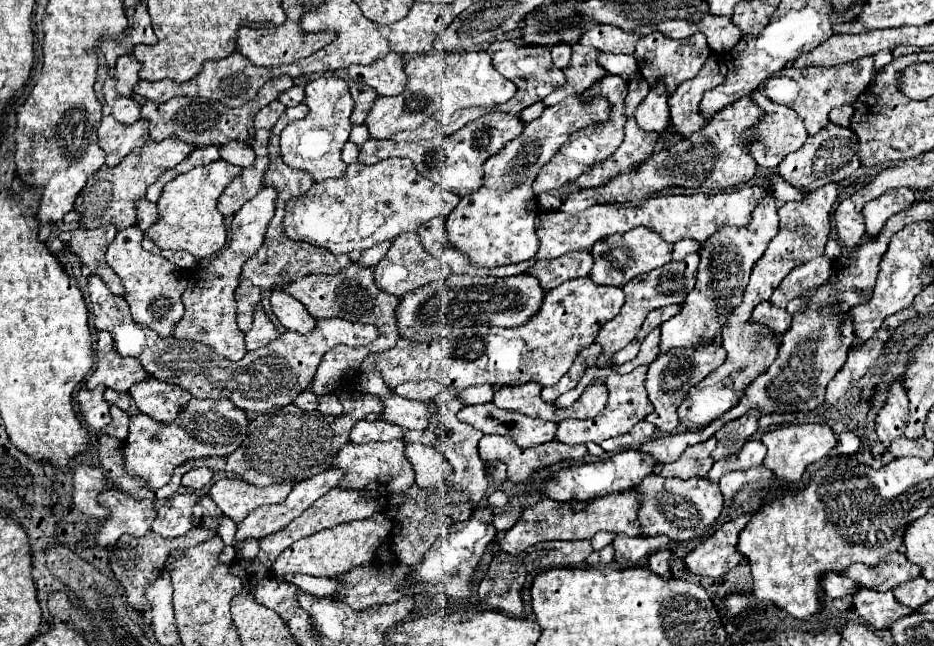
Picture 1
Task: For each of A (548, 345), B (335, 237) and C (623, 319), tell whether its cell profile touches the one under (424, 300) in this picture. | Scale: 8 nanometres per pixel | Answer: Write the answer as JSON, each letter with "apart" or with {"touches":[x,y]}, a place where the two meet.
{"A":{"touches":[514,326]},"B":"apart","C":"apart"}

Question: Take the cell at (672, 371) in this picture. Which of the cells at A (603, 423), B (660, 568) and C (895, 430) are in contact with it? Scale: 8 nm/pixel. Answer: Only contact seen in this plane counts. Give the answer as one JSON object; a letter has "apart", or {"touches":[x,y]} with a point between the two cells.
{"A":{"touches":[647,393]},"B":"apart","C":"apart"}

